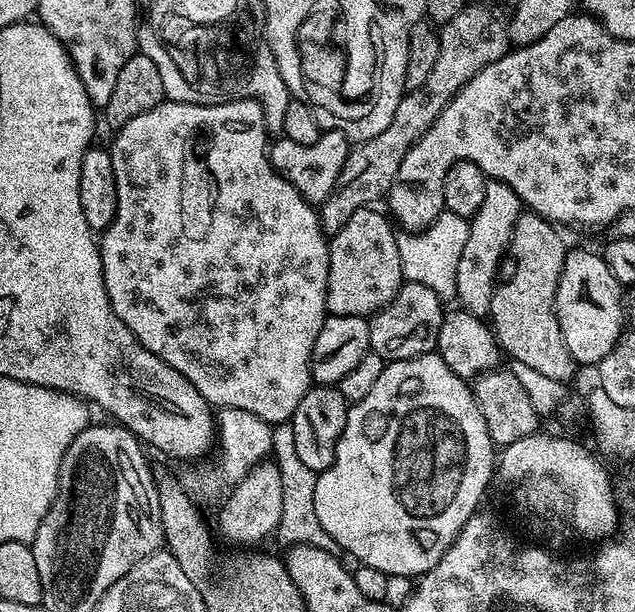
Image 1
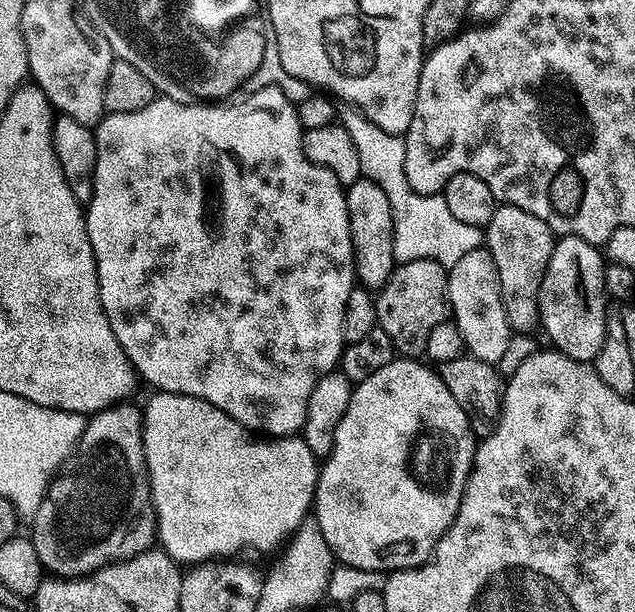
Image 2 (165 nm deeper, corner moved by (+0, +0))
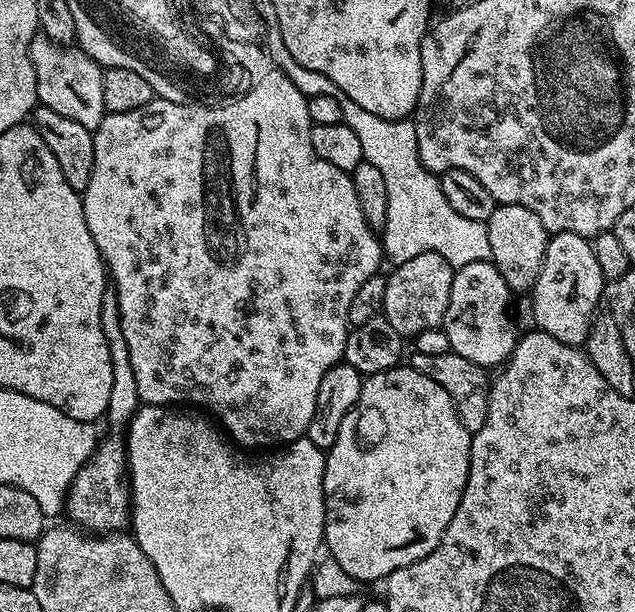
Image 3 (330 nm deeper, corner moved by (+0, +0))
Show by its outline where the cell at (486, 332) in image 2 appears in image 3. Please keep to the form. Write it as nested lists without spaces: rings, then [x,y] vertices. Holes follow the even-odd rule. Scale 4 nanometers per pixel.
[[[479,260],[455,269],[451,282],[450,306],[442,325],[451,351],[485,368],[503,365],[512,355],[518,339],[510,311],[510,299],[512,293],[501,272],[491,261]]]

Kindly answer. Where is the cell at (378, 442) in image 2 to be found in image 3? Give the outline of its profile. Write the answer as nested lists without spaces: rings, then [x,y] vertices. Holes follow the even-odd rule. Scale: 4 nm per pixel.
[[[397,366],[367,377],[362,386],[362,394],[358,398],[355,408],[342,418],[342,430],[338,430],[338,438],[332,448],[327,449],[324,461],[324,544],[327,555],[346,570],[356,580],[383,581],[394,570],[402,566],[410,566],[422,558],[426,558],[442,542],[442,534],[446,534],[446,526],[450,526],[450,518],[454,518],[454,510],[458,510],[458,502],[464,493],[466,478],[468,477],[468,455],[472,445],[473,433],[462,426],[458,414],[454,410],[454,402],[450,402],[450,394],[438,386],[426,374],[411,366]]]

